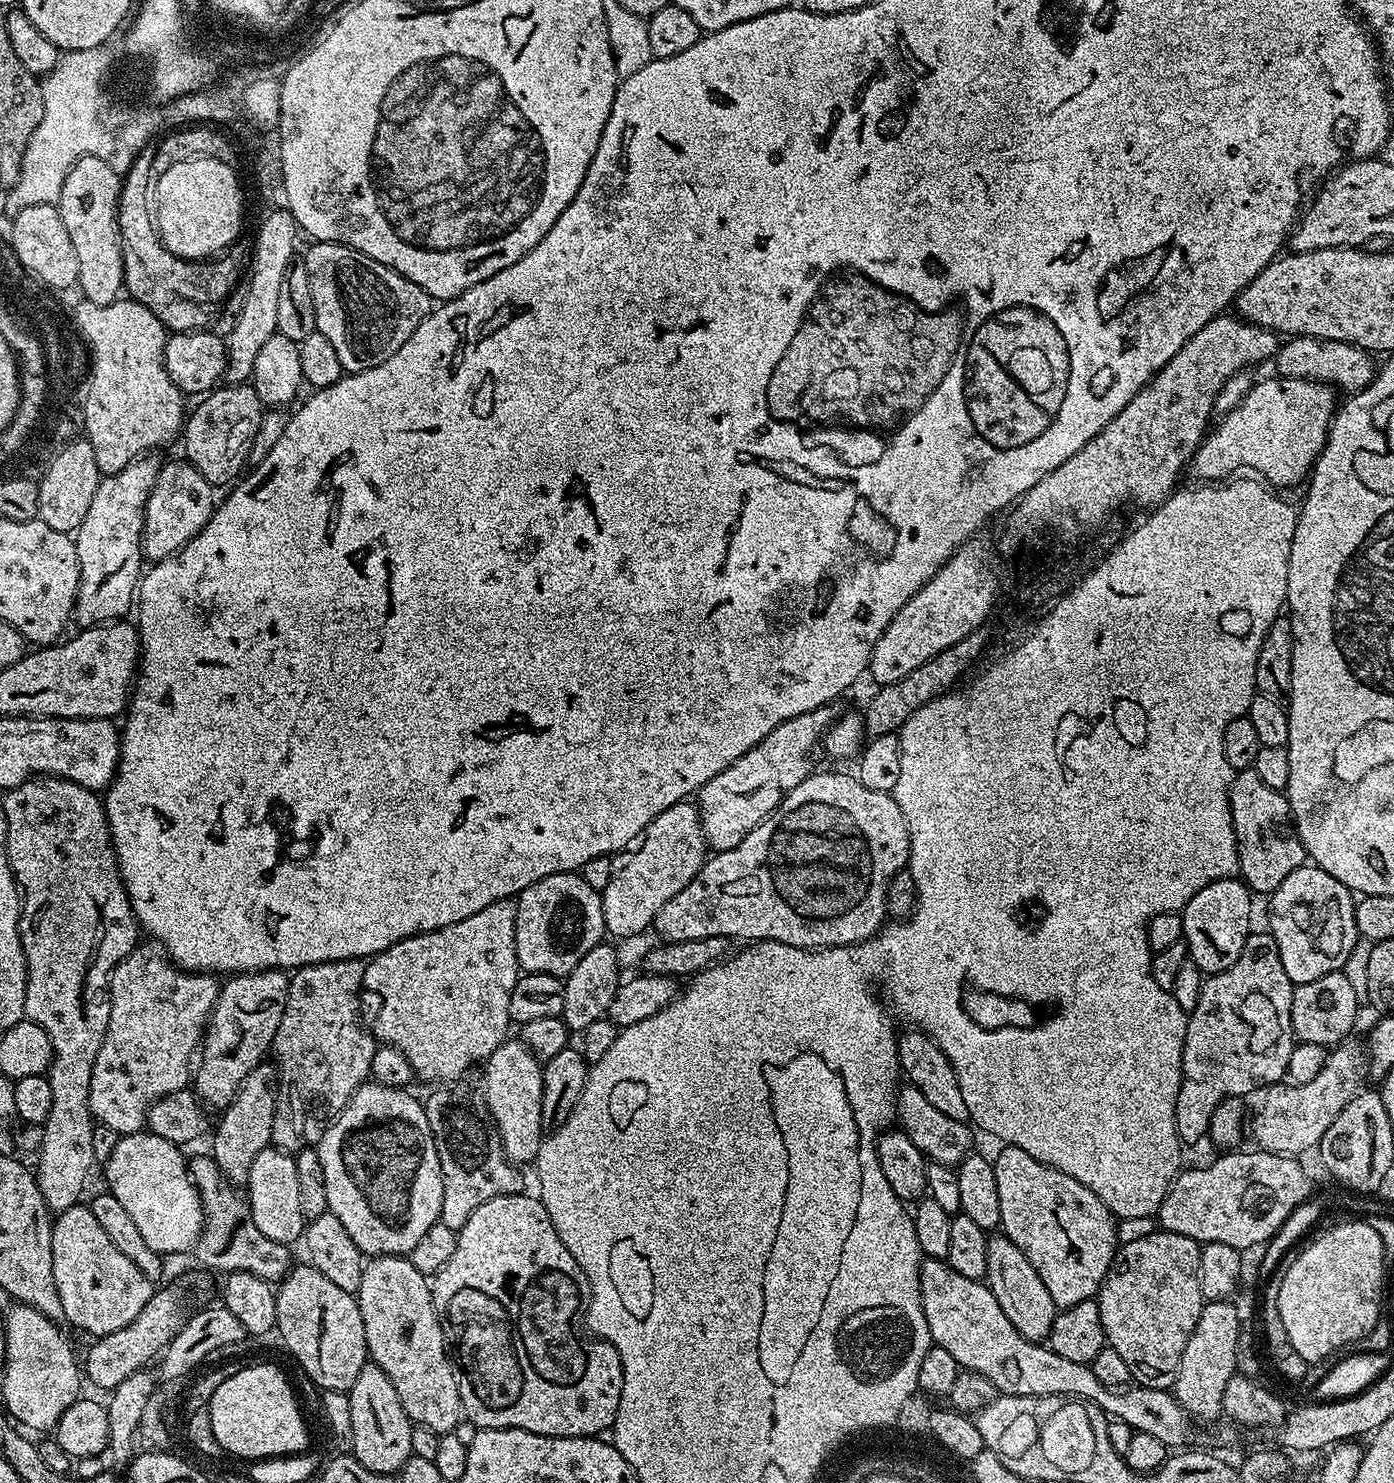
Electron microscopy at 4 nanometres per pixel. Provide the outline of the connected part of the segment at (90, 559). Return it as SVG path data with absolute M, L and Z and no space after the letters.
M145 454L114 474L101 475L98 490L94 490L94 498L90 501L90 510L86 510L82 526L76 528L74 539L80 585L74 620L80 623L81 629L127 617L131 608L133 611L142 579L140 543L144 529L144 507L150 498L150 490L154 490L162 463L161 457L156 456L159 455Z

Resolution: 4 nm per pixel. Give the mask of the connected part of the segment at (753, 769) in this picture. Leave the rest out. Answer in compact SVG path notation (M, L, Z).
M825 706L782 722L770 730L762 742L746 750L746 754L722 770L722 774L714 774L714 778L710 778L710 782L706 782L695 793L694 800L700 810L704 842L713 853L725 852L738 846L738 842L742 842L742 838L746 838L754 826L758 826L776 811L787 792L794 790L794 786L812 775L812 751L821 747L825 732L837 719L838 712L834 709L835 707Z

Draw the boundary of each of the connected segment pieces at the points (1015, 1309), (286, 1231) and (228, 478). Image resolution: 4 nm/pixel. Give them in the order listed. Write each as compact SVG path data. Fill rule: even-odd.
M1002 1234L988 1237L986 1246L986 1283L988 1289L998 1298L998 1306L1002 1306L1002 1314L1014 1322L1014 1330L1022 1334L1022 1338L1037 1342L1047 1341L1050 1330L1054 1326L1054 1318L1058 1311L1054 1298L1050 1298L1050 1290L1046 1290L1042 1278L1038 1278L1038 1270L1030 1266L1030 1258L1010 1242Z
M275 1146L264 1148L262 1154L254 1158L254 1166L250 1166L246 1191L248 1214L254 1218L256 1232L289 1246L303 1237L306 1221L298 1199L298 1170L295 1159L289 1153Z
M248 382L217 386L201 400L204 401L193 412L191 409L184 421L182 456L202 474L202 478L206 478L206 482L228 486L245 471L252 439L258 434L258 422L262 422L266 408Z

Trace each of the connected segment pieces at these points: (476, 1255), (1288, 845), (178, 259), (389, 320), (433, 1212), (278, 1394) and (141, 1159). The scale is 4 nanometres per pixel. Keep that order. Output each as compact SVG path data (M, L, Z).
M535 1195L499 1196L490 1198L456 1233L454 1255L442 1270L431 1277L432 1305L436 1311L438 1322L442 1326L444 1343L458 1369L456 1381L460 1391L460 1407L466 1420L481 1428L521 1428L539 1436L595 1436L607 1433L618 1414L618 1402L622 1398L624 1385L624 1367L620 1361L618 1350L609 1340L601 1340L582 1330L586 1324L586 1309L590 1304L592 1291L584 1268L574 1262L574 1254L566 1250L562 1238L554 1230L550 1222L550 1214L546 1214L546 1206Z
M1252 767L1235 773L1229 794L1240 876L1253 893L1271 894L1291 871L1306 864L1306 853L1296 833L1290 802L1284 792L1270 790Z
M158 236L154 240L128 240L128 248L120 248L122 254L128 252L128 269L124 271L124 288L126 289L127 295L133 300L137 300L142 306L146 306L146 310L150 310L150 314L154 314L162 323L164 323L165 329L171 330L173 333L177 332L195 332L197 330L204 330L209 327L208 324L212 320L212 315L220 308L220 303L227 298L232 292L232 287L236 284L236 275L240 272L240 263L245 263L246 257L249 255L250 248L246 243L240 244L236 242L231 245L219 258L205 258L203 260L185 260L183 256L176 256L169 248L165 248L162 252L162 248L156 248L156 242L160 237Z
M316 242L311 246L313 248L302 256L302 263L310 278L316 331L326 334L326 339L334 345L338 362L342 362L345 373L370 370L386 362L386 358L396 353L398 346L402 346L402 342L406 342L406 338L410 338L410 334L414 334L414 330L418 330L418 326L432 313L432 296L426 294L422 286L410 282L410 278L398 274L393 268L382 266L382 262L374 262L374 258L347 248L345 244Z
M375 1082L361 1084L359 1090L350 1098L348 1105L328 1125L328 1129L324 1131L324 1136L318 1145L320 1161L322 1162L322 1178L326 1184L328 1211L334 1214L334 1218L338 1218L338 1222L342 1222L342 1227L350 1234L354 1246L358 1246L361 1254L368 1258L377 1256L407 1257L414 1250L414 1246L418 1246L418 1242L426 1234L426 1230L430 1230L430 1226L437 1224L440 1219L440 1211L442 1210L442 1170L438 1162L438 1150L434 1150L434 1138L430 1134L430 1126L426 1122L424 1105L419 1099L416 1101L410 1093L411 1091L403 1088L391 1088Z
M252 1364L229 1374L208 1401L208 1417L221 1449L232 1456L241 1456L245 1462L294 1456L309 1447L300 1404L287 1378L272 1364Z
M137 1130L129 1136L120 1136L106 1161L107 1191L112 1192L126 1209L126 1214L130 1214L150 1250L159 1252L164 1258L176 1256L179 1252L191 1253L206 1228L204 1204L200 1201L201 1189L190 1175L189 1161L184 1161L180 1152L183 1151L177 1145L166 1142L166 1138L158 1138L147 1130Z

